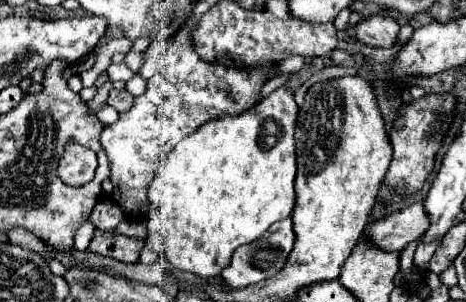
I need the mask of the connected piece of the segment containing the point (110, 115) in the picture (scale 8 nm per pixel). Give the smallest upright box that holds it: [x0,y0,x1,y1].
[96,104,118,126]

